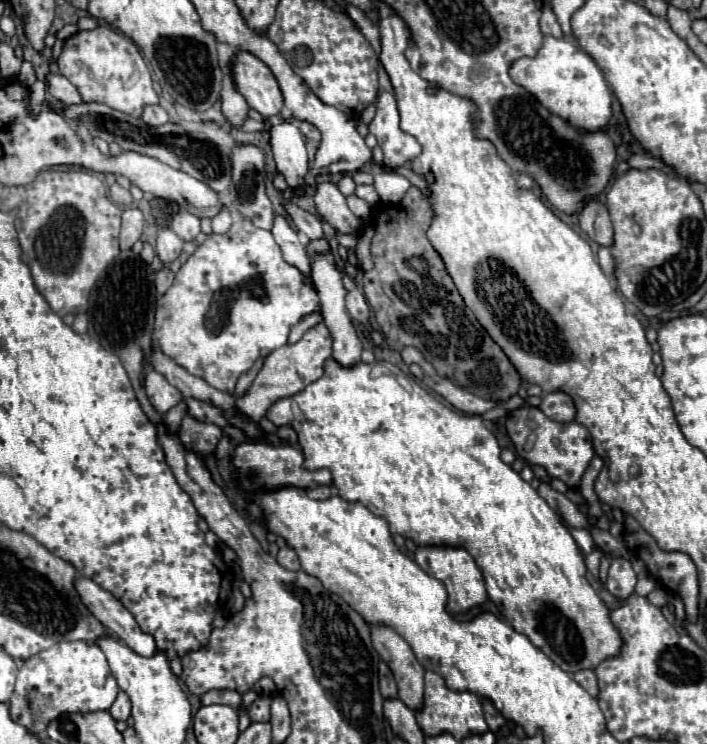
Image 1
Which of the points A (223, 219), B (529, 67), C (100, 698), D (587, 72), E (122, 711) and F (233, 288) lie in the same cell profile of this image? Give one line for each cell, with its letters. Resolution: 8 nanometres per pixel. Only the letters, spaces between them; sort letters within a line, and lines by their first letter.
A
B D
C
E
F

